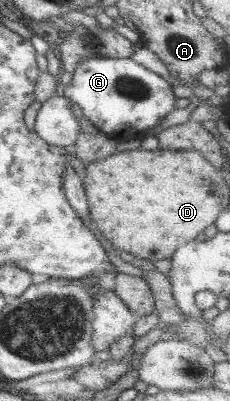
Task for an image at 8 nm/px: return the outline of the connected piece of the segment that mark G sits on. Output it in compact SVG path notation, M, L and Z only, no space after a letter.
M92 57L82 59L76 65L72 82L66 86L64 96L80 108L83 116L88 118L88 121L98 131L121 143L128 142L130 139L141 140L160 129L160 124L176 110L177 98L174 96L172 87L171 82L167 82L166 79L136 63L131 58Z

